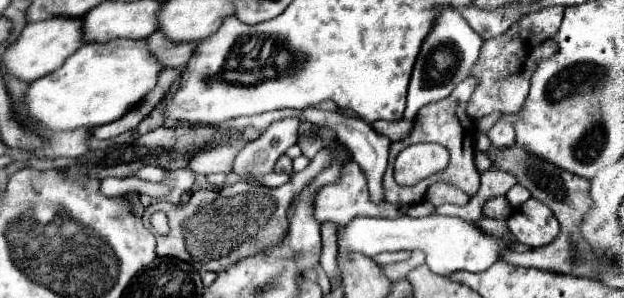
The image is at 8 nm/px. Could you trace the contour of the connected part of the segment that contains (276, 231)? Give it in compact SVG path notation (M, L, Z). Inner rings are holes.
M321 150L305 170L291 176L291 180L279 188L269 188L255 180L241 180L221 190L199 190L193 192L185 206L177 206L165 200L153 202L143 222L149 222L151 214L161 210L169 218L169 234L157 236L157 256L173 256L195 266L197 272L225 272L243 258L251 258L267 248L277 246L287 236L287 210L293 198L333 160L337 158L331 150Z

